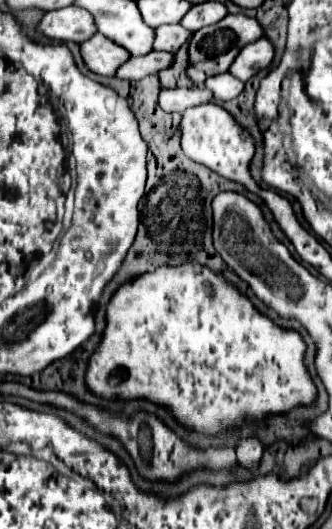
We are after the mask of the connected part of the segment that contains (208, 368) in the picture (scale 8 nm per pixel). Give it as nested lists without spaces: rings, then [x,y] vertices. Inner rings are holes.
[[[186,263],[186,265],[180,265],[180,267],[158,267],[156,271],[146,273],[146,277],[140,275],[132,283],[122,285],[108,303],[106,319],[108,319],[108,325],[106,325],[106,331],[104,331],[104,339],[96,347],[96,353],[92,355],[90,367],[88,367],[88,373],[86,373],[86,385],[96,395],[102,395],[106,399],[110,399],[110,397],[124,397],[124,399],[144,397],[144,399],[150,399],[152,403],[160,403],[160,405],[170,407],[172,413],[182,423],[186,423],[188,427],[194,427],[194,429],[204,431],[204,433],[218,433],[222,427],[228,427],[228,425],[232,425],[232,423],[236,423],[244,417],[262,419],[268,413],[284,413],[284,411],[290,411],[296,405],[308,405],[316,397],[316,389],[314,389],[314,383],[310,379],[310,373],[302,363],[302,357],[304,357],[304,351],[306,351],[306,345],[304,345],[302,337],[296,331],[284,331],[278,325],[274,325],[268,317],[260,315],[252,307],[252,303],[238,289],[234,289],[220,275],[216,275],[214,271],[210,271],[208,267],[202,267],[198,263]],[[206,281],[212,283],[212,289],[214,289],[212,297],[210,297],[208,287],[204,287]]]

